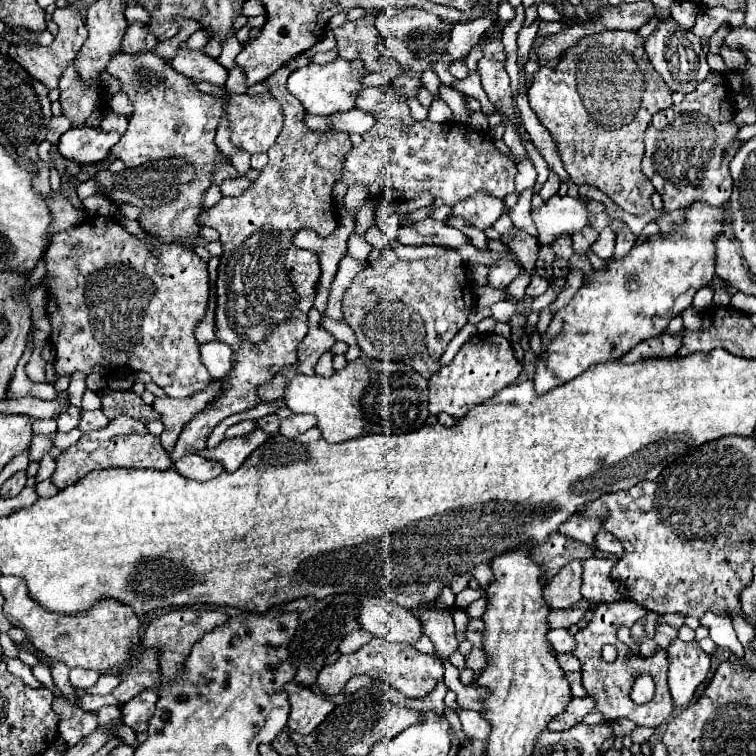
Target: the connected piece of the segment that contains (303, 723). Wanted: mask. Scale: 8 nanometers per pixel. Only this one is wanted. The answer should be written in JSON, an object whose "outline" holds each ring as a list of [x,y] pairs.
{"outline":[[[290,681],[288,685],[284,685],[284,691],[288,693],[288,701],[292,707],[288,727],[302,735],[312,733],[334,709],[330,701],[312,693],[308,687],[300,687],[300,683],[296,681]]]}

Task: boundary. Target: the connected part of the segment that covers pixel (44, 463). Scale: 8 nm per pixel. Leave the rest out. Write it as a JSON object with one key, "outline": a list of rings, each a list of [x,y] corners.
{"outline":[[[44,455],[44,459],[40,461],[40,471],[38,471],[38,475],[35,477],[36,484],[40,483],[40,481],[44,481],[44,479],[50,479],[52,471],[54,471],[54,461],[52,461],[50,455]]]}

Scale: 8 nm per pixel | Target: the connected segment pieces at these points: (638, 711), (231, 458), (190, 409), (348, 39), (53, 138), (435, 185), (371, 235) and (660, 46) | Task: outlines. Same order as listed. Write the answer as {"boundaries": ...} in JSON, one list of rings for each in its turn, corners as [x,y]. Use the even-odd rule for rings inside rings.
{"boundaries":[[[[620,601],[622,603],[600,603],[596,607],[596,617],[592,619],[592,623],[586,629],[580,629],[574,639],[576,639],[576,647],[572,651],[572,655],[576,655],[576,659],[580,661],[582,669],[582,685],[588,691],[588,697],[594,699],[594,709],[588,713],[588,717],[582,719],[584,725],[600,725],[600,723],[608,723],[608,721],[618,721],[622,717],[634,721],[636,725],[644,725],[644,727],[658,727],[662,725],[670,715],[672,715],[672,699],[668,697],[668,683],[666,683],[666,671],[668,671],[668,657],[666,657],[666,649],[658,647],[656,653],[652,657],[642,657],[642,655],[634,655],[622,641],[617,638],[617,628],[624,625],[630,628],[635,621],[643,617],[647,610],[632,601]],[[606,644],[616,645],[618,649],[618,657],[614,663],[606,663],[602,659],[602,648]],[[640,675],[652,675],[654,683],[656,683],[656,695],[652,701],[644,703],[644,705],[636,705],[630,699],[630,689],[636,681],[636,677]]],[[[256,429],[256,431],[252,431],[252,433],[244,435],[244,437],[224,439],[216,449],[212,449],[212,451],[204,449],[202,455],[210,457],[210,459],[216,459],[218,463],[224,465],[224,469],[226,469],[228,473],[234,473],[234,471],[246,461],[246,457],[248,457],[254,449],[258,449],[264,441],[268,441],[268,439],[270,439],[268,433]]],[[[224,379],[214,381],[212,385],[208,385],[208,389],[194,393],[192,397],[184,397],[184,399],[172,399],[172,397],[162,397],[156,399],[152,403],[154,411],[158,411],[162,415],[162,423],[164,423],[164,433],[160,435],[160,443],[162,447],[170,453],[176,445],[176,439],[180,435],[180,431],[184,429],[184,425],[198,415],[200,411],[204,411],[208,405],[212,405],[212,401],[216,397],[220,397],[220,393],[224,391],[226,383]]],[[[368,9],[358,21],[346,21],[342,27],[334,29],[338,43],[338,53],[344,59],[360,59],[368,71],[386,75],[388,79],[402,73],[399,63],[390,57],[384,43],[376,35],[374,19],[378,11]]],[[[54,115],[52,119],[50,119],[50,125],[48,125],[48,133],[46,133],[46,141],[50,141],[50,143],[58,143],[58,137],[64,133],[64,131],[68,131],[72,125],[70,125],[70,121],[68,121],[68,117],[66,115]]],[[[390,85],[362,89],[356,97],[356,107],[374,115],[376,123],[368,133],[362,135],[364,141],[348,153],[344,161],[344,169],[342,169],[342,179],[346,185],[354,185],[354,183],[368,185],[370,199],[374,203],[410,201],[422,191],[428,191],[436,197],[434,205],[438,207],[442,203],[458,203],[476,191],[494,193],[500,199],[504,199],[508,193],[514,191],[514,177],[518,173],[516,165],[514,161],[510,161],[508,155],[500,153],[494,147],[494,141],[488,135],[468,129],[466,125],[460,125],[460,123],[432,123],[428,119],[414,121],[404,101],[390,99]]],[[[376,223],[366,231],[364,239],[368,239],[368,243],[370,243],[372,247],[378,247],[380,251],[386,251],[386,249],[390,249],[390,247],[392,247],[392,245],[388,243],[388,239],[382,235],[382,231],[378,229],[378,225],[376,225]]],[[[674,21],[662,23],[658,25],[658,29],[646,39],[646,55],[650,59],[650,63],[654,65],[656,73],[662,75],[662,79],[666,81],[666,85],[672,91],[680,91],[680,93],[690,93],[694,91],[710,73],[710,67],[706,63],[706,53],[702,51],[700,39],[696,35],[692,35],[692,31],[680,27]]]]}

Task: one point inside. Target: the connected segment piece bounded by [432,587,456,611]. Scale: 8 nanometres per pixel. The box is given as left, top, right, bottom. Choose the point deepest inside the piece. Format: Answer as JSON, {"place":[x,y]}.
{"place":[446,599]}

